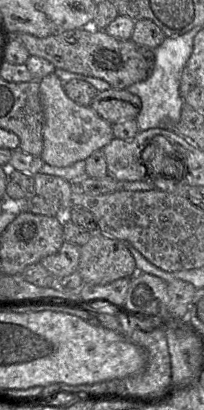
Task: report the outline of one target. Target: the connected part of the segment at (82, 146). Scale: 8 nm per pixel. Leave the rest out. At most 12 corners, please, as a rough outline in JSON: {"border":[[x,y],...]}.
{"border":[[54,72],[39,80],[40,157],[85,160],[114,139],[113,125],[71,100]]}

